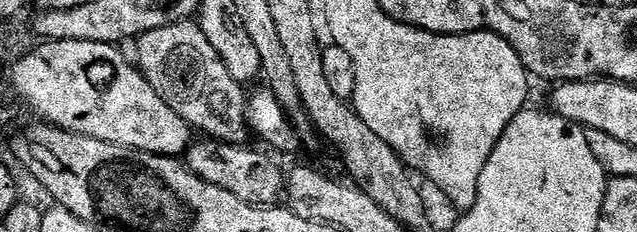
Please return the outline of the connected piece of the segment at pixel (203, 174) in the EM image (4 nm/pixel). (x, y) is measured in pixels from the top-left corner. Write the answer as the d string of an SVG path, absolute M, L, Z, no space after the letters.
M198 139L191 144L184 154L185 164L200 179L220 187L224 191L232 191L236 199L244 199L249 205L273 206L274 201L284 193L284 169L277 165L269 152L261 153L258 149L245 149L245 144Z

